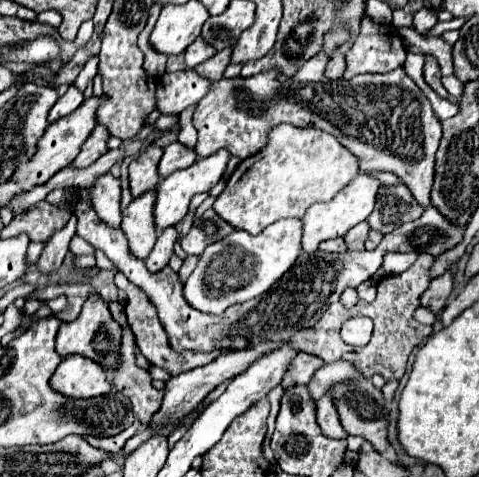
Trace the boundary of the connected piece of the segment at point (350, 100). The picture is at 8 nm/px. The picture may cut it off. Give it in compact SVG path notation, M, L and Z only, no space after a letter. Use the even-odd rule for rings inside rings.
M336 26L330 34L326 34L324 52L308 60L294 78L268 70L252 78L212 80L210 94L198 102L192 116L192 124L198 130L198 160L216 154L220 148L226 148L232 156L244 160L254 156L258 148L266 144L268 132L282 122L294 126L314 126L338 138L338 142L358 158L360 170L384 170L396 174L408 186L416 202L422 208L428 208L434 182L434 156L442 138L440 120L434 116L428 98L402 68L386 74L360 74L352 80L328 80L324 76L328 60L326 52L334 50L344 40L348 40L346 26ZM288 80L298 84L322 84L324 90L320 92L320 98L312 98L310 104L286 100Z

